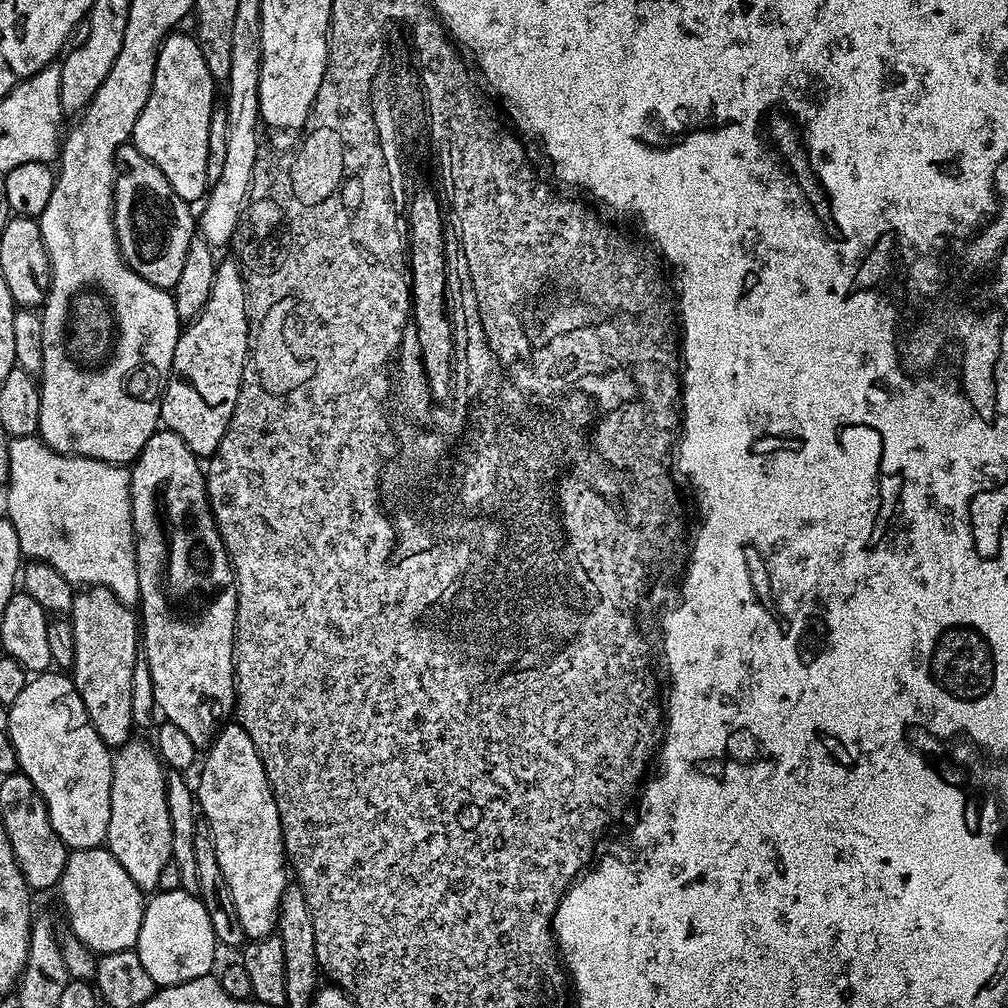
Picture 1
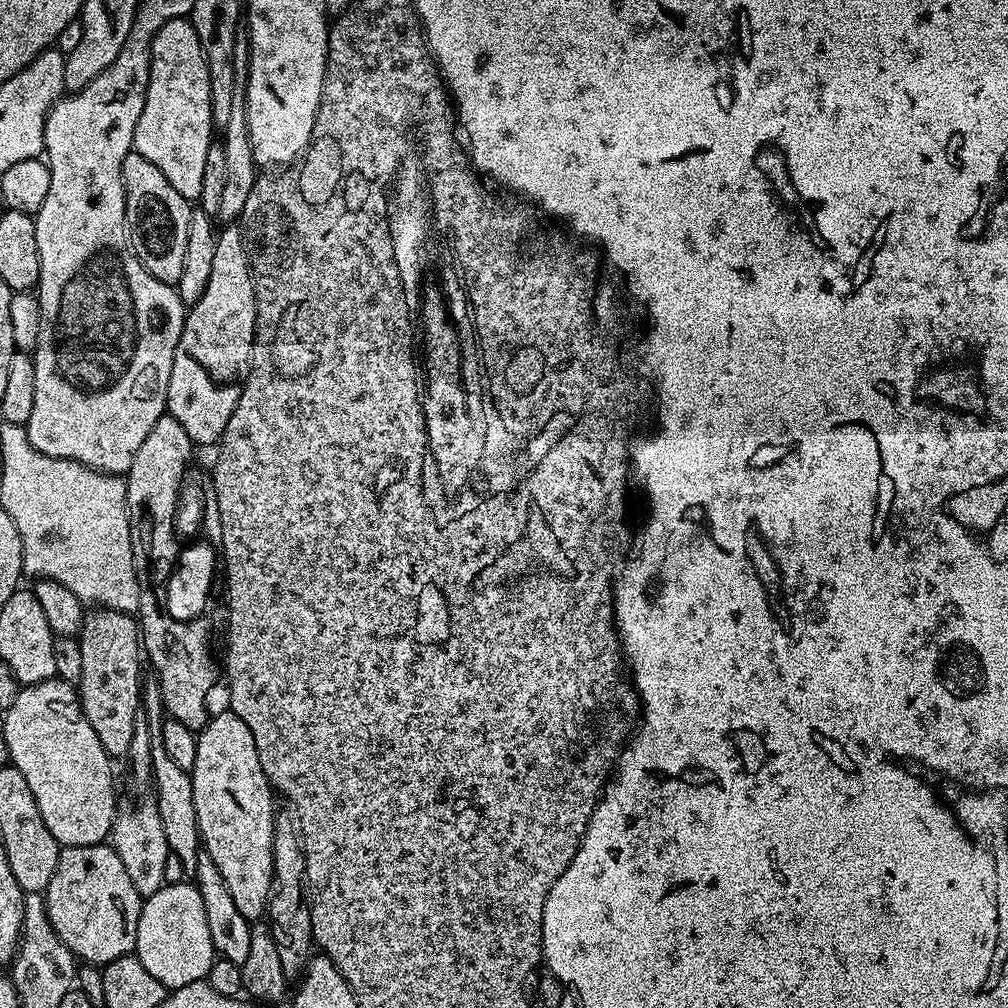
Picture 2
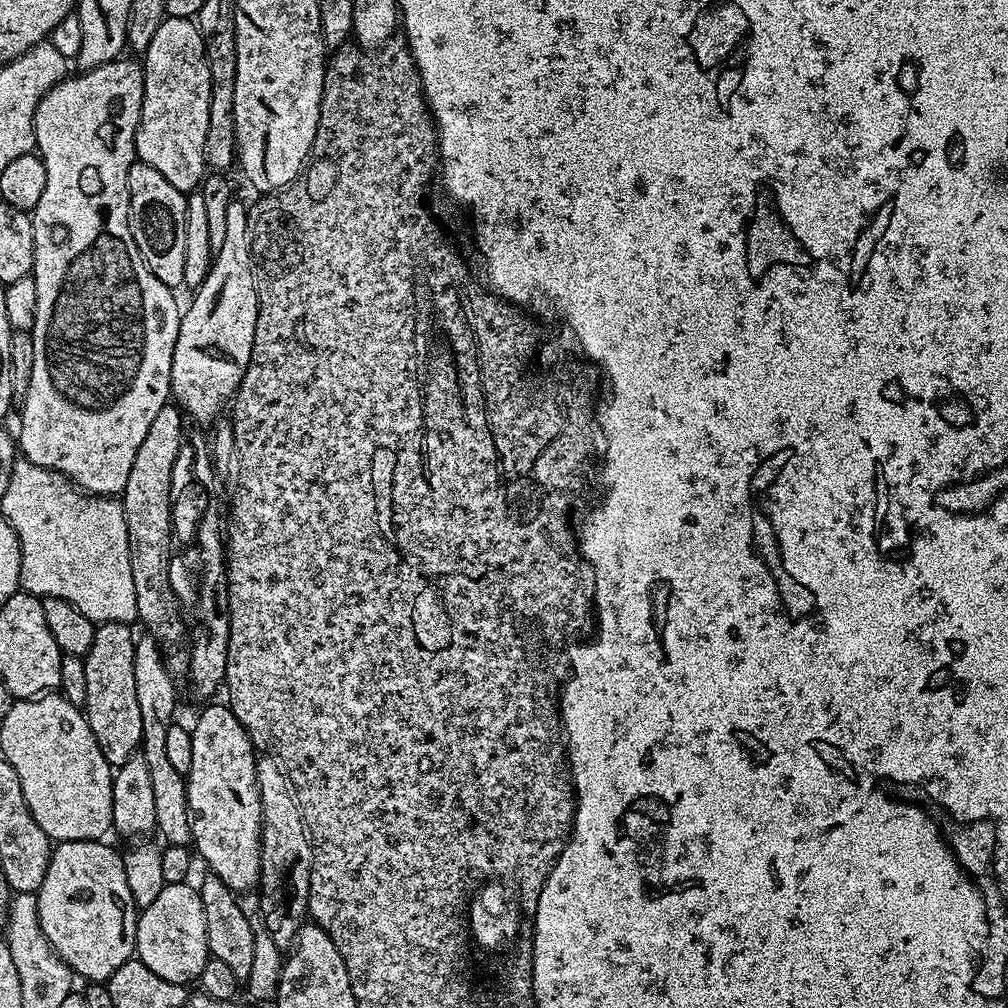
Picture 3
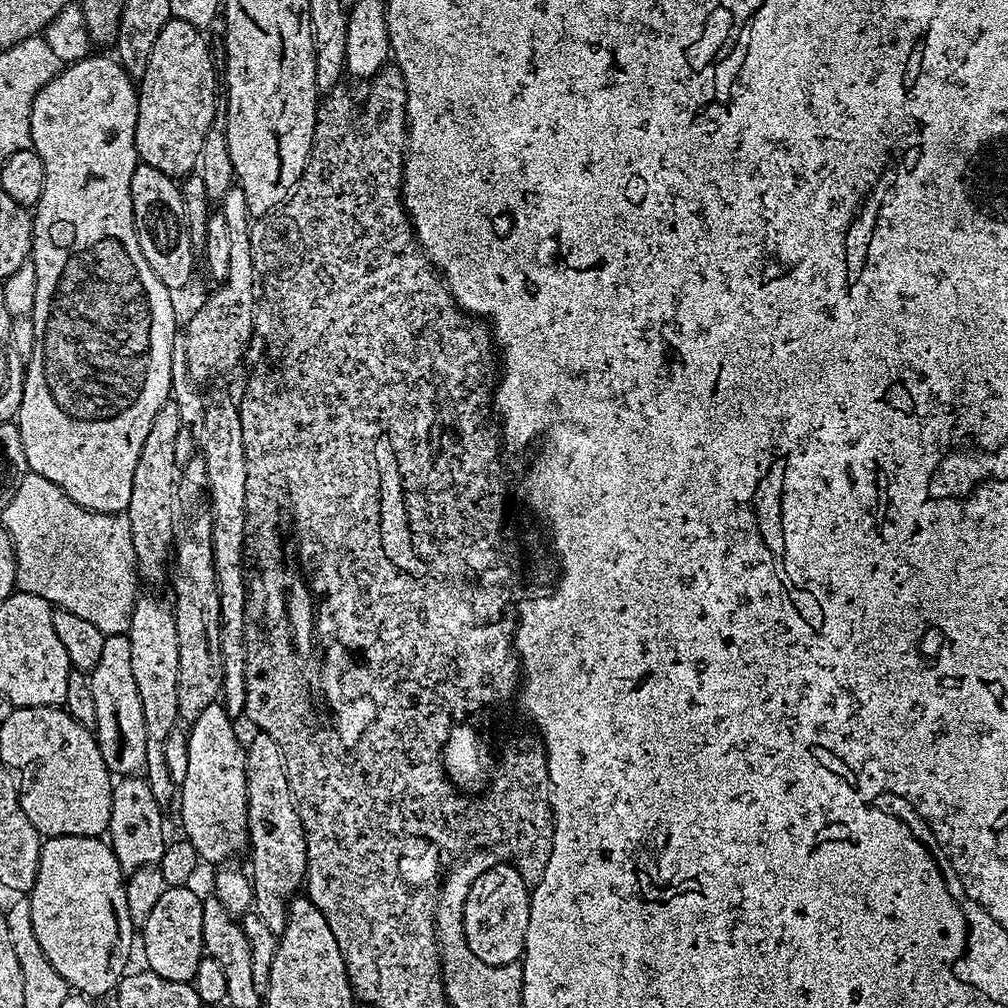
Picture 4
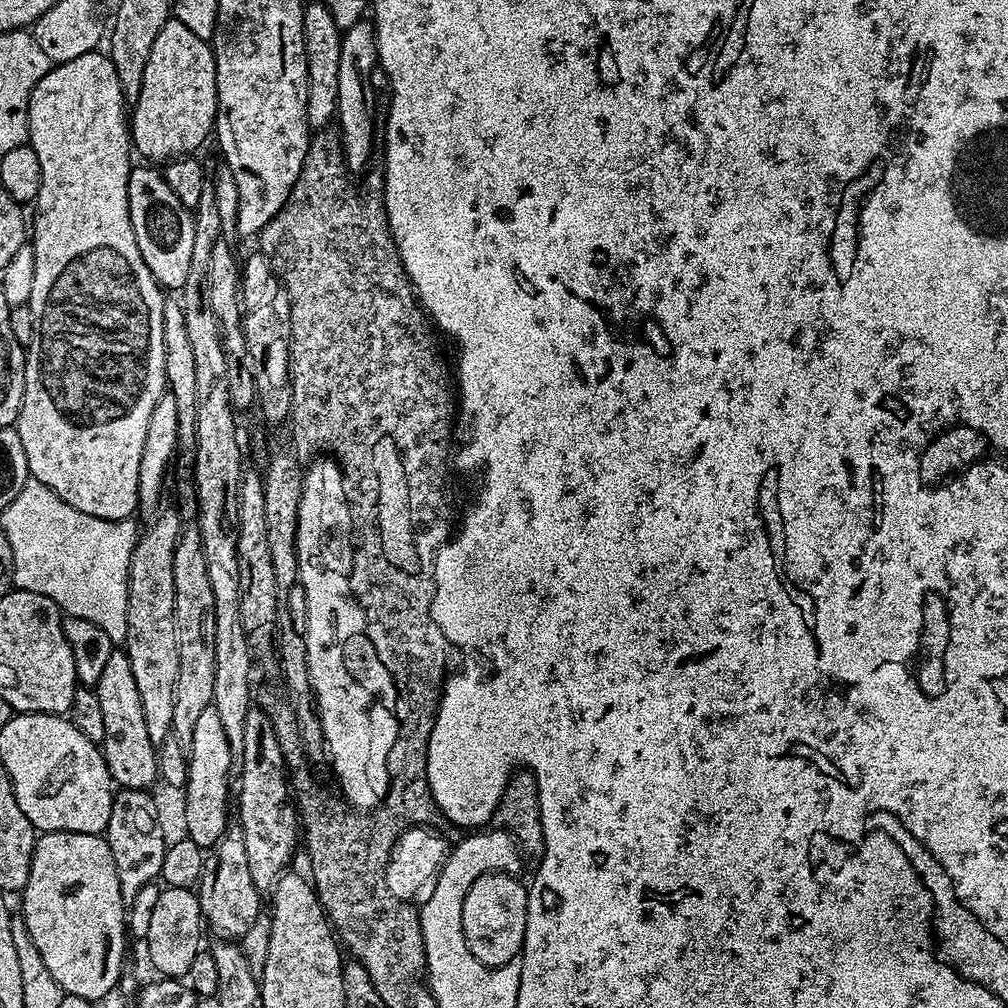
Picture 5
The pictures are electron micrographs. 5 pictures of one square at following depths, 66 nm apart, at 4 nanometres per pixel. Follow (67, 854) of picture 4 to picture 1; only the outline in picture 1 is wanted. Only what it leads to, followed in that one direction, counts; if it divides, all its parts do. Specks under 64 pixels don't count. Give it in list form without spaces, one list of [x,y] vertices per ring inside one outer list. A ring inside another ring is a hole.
[[[104,846],[69,851],[66,870],[58,885],[71,935],[97,954],[135,949],[138,930],[144,917],[145,893],[122,870],[118,858]]]

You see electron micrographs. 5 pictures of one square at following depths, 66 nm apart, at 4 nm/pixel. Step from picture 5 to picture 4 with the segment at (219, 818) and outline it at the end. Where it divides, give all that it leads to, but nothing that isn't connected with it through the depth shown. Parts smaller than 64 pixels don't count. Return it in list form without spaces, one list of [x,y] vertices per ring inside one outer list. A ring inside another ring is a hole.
[[[223,703],[206,706],[196,720],[191,721],[188,733],[190,759],[186,769],[186,778],[178,785],[178,804],[180,800],[180,824],[184,827],[183,839],[189,840],[197,851],[199,859],[213,860],[220,866],[231,856],[245,851],[248,846],[248,795],[246,794],[246,744],[236,733],[233,717],[229,716]]]

